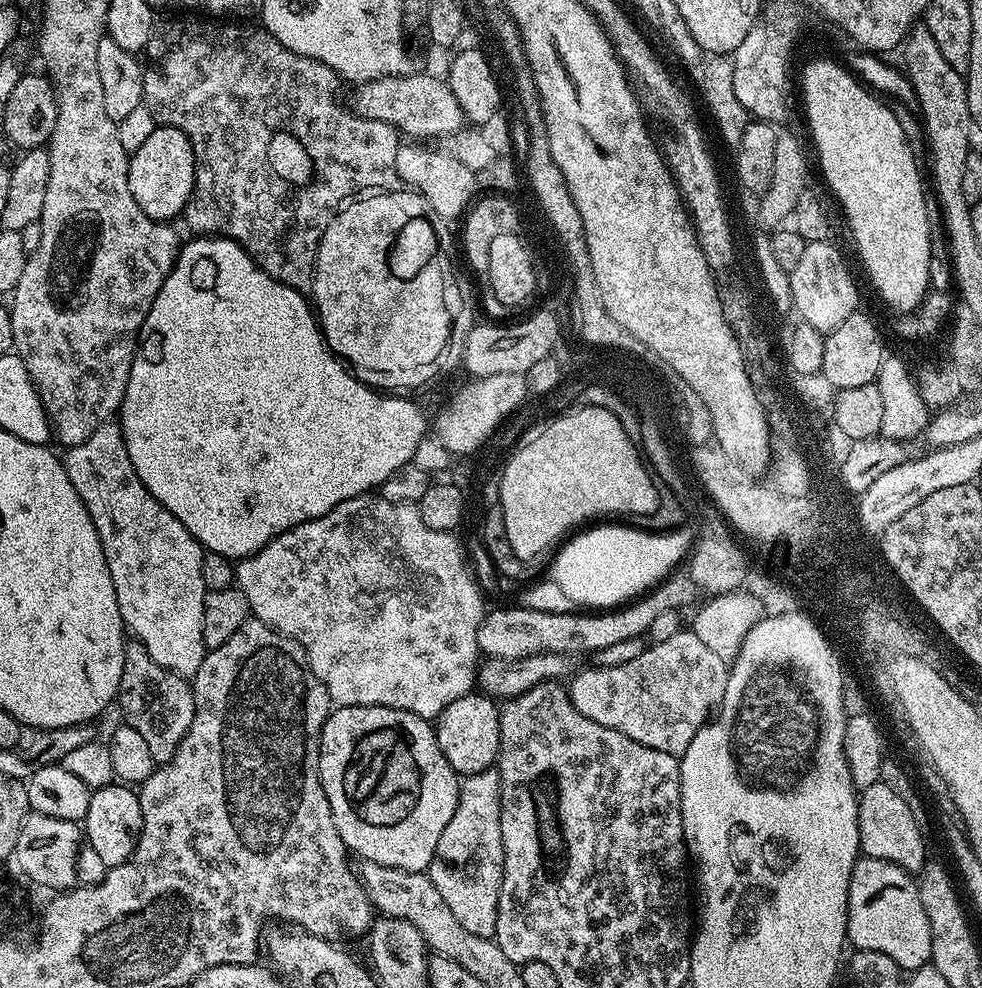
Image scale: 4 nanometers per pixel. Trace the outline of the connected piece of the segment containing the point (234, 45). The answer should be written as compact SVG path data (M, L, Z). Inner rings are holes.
M192 18L196 20L164 20L152 29L152 37L146 49L144 64L144 103L152 111L157 125L177 127L184 131L186 138L193 146L193 156L196 159L196 181L193 184L192 196L182 213L182 220L188 223L192 234L205 236L227 236L237 244L252 246L255 240L260 240L272 228L272 220L276 224L285 224L288 228L296 228L300 236L313 232L313 237L319 238L330 220L335 218L339 206L346 199L357 195L357 190L364 194L377 192L394 192L401 187L402 181L398 174L396 159L402 143L401 133L390 127L386 122L378 122L374 118L362 118L336 97L336 91L342 85L342 77L330 66L318 62L314 58L306 58L302 54L294 54L278 38L268 33L267 28L257 26L251 28L248 22L221 22L216 18Z

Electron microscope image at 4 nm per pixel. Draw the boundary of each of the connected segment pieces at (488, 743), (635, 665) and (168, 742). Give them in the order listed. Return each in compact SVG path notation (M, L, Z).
M469 694L459 696L442 714L434 721L438 746L442 754L446 754L446 762L461 776L473 776L482 770L493 767L497 763L500 754L500 708L497 701L487 694Z
M691 630L676 632L657 644L649 643L644 652L638 654L638 658L624 663L623 666L591 667L585 672L577 671L571 677L568 697L572 699L572 705L582 714L586 714L586 718L618 730L634 738L634 742L642 742L642 746L662 750L677 758L683 756L694 734L698 734L700 727L708 723L714 709L719 705L726 690L729 670L729 665L722 658L718 658L701 639L696 638Z
M128 642L124 646L124 661L122 662L122 678L120 679L120 690L118 693L118 705L124 711L123 719L131 728L138 730L146 741L146 747L150 749L150 758L153 765L159 766L170 762L182 742L182 738L190 730L190 722L194 718L194 694L191 683L183 676L176 676L170 670L158 666L154 658L139 642Z

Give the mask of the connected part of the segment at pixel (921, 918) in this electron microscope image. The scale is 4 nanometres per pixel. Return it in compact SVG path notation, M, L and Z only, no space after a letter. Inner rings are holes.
M861 855L852 867L852 877L848 883L848 935L846 937L853 949L865 952L874 950L882 954L890 954L894 962L902 970L915 970L925 967L931 961L931 930L926 911L919 898L917 881L913 873L902 866L894 866L894 862L886 862L882 858Z

